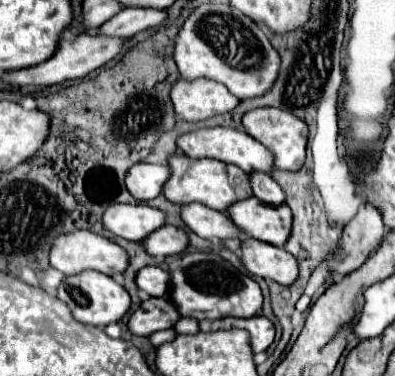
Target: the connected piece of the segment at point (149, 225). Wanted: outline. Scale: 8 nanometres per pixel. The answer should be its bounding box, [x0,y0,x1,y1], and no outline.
[103,204,165,242]

